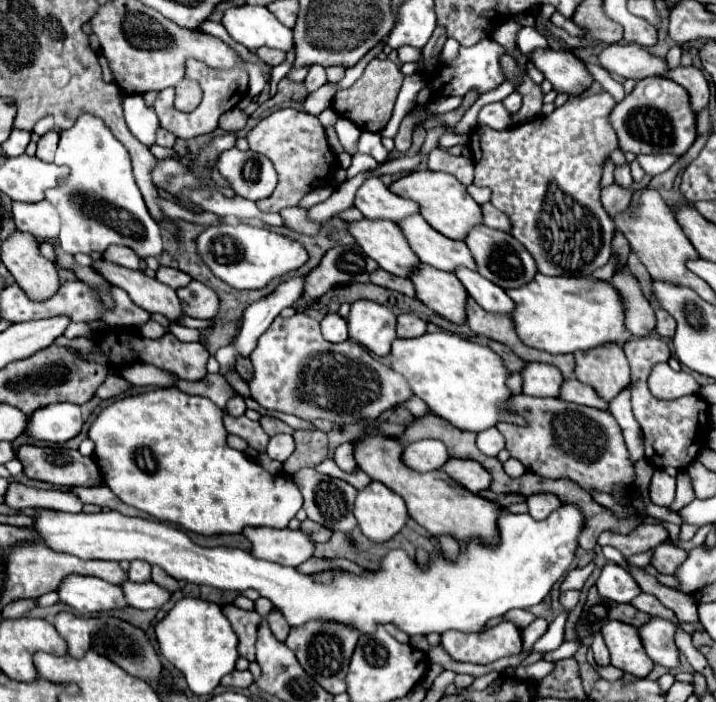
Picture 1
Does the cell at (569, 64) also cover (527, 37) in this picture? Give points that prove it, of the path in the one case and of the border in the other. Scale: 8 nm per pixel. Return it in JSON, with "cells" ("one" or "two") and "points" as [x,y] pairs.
{"cells":"two","points":[[528,57],[529,54],[534,53],[536,49],[543,49],[548,45]]}

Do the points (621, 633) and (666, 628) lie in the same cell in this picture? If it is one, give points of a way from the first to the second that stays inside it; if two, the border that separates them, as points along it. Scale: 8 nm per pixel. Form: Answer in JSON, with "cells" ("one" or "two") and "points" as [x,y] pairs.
{"cells":"two","points":[[638,629],[641,642],[649,658],[656,665]]}

